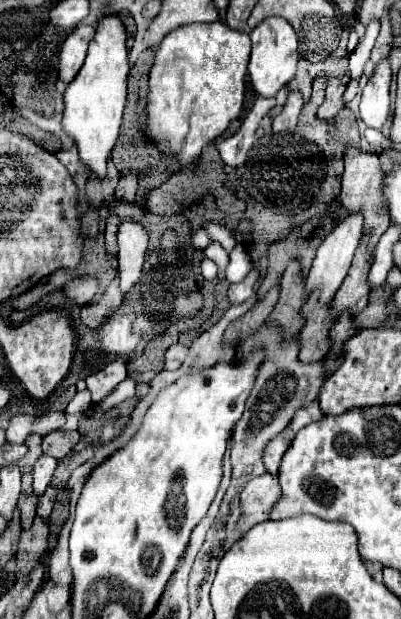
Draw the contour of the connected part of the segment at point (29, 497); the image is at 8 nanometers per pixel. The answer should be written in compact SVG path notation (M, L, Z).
M23 474L23 490L19 496L19 512L21 512L21 528L29 530L35 518L35 508L37 508L37 496L33 494L31 488L31 474Z

